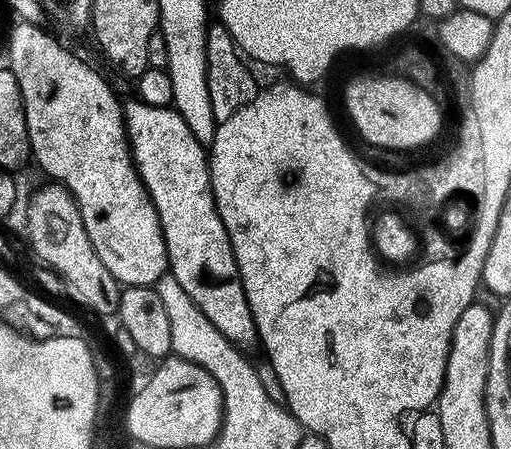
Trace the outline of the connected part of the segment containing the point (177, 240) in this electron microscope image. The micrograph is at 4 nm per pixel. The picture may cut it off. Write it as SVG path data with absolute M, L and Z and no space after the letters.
M132 97L128 102L125 101L122 106L131 157L134 159L139 177L154 203L154 209L161 223L170 276L177 279L177 283L184 288L189 299L201 308L205 317L225 339L229 339L239 349L250 350L249 347L255 347L258 342L256 321L249 309L244 285L240 282L240 271L236 257L233 255L228 232L225 231L225 225L216 209L212 191L210 158L204 142L193 135L193 131L186 126L185 119L181 118L181 115L170 106L153 107L152 104L146 104L137 97Z

